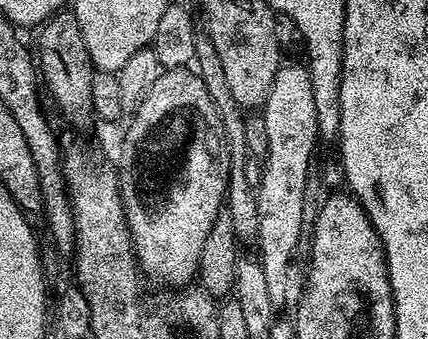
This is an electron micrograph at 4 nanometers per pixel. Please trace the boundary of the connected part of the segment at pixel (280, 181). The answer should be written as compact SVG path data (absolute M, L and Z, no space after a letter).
M279 66L262 114L266 121L269 153L264 160L266 167L262 171L260 187L258 183L256 189L259 215L256 244L260 249L258 260L264 267L268 295L275 308L282 309L286 303L295 300L302 287L300 277L290 271L290 261L302 239L304 187L312 171L312 153L320 139L316 127L314 82L307 66Z

